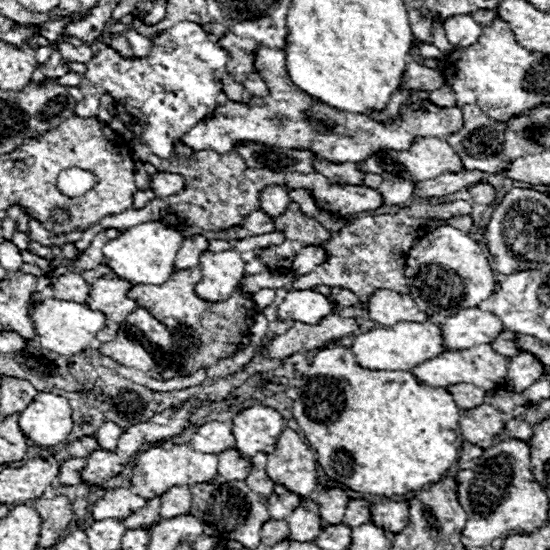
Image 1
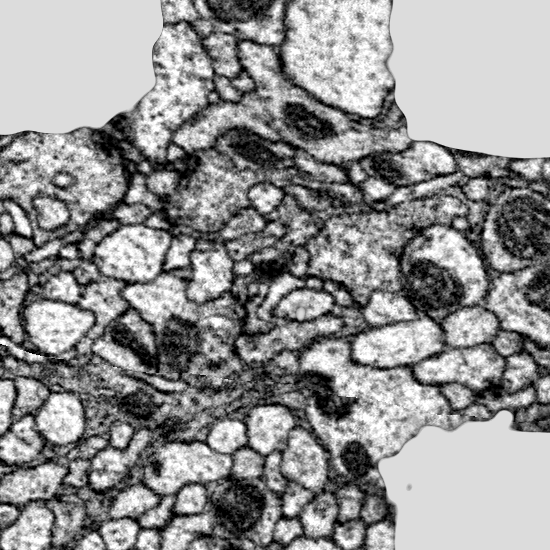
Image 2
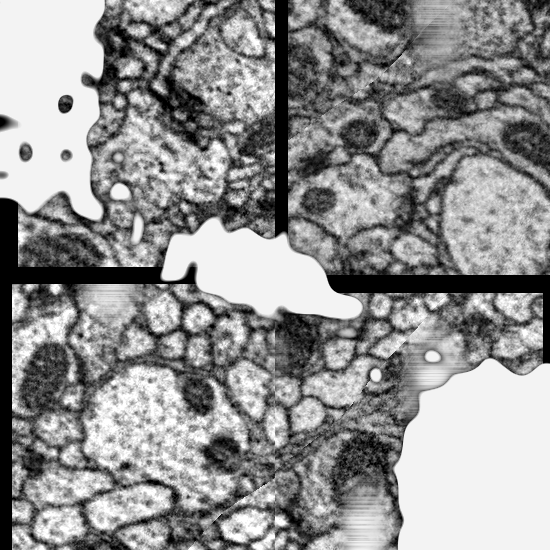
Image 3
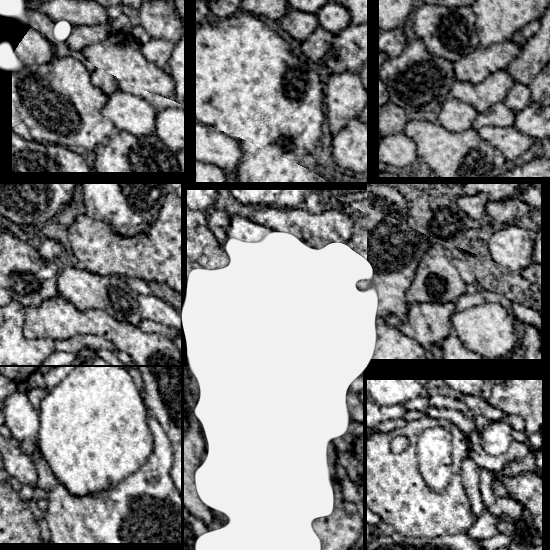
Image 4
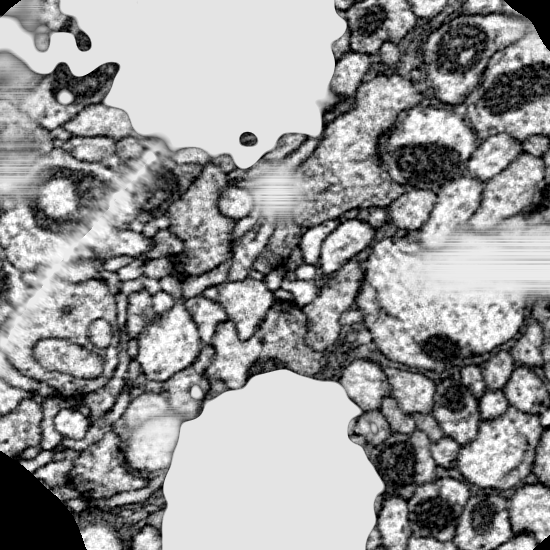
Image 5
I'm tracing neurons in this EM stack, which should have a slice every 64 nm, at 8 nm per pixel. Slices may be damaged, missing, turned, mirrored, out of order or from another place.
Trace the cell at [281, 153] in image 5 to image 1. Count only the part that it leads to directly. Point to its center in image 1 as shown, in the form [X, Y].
[395, 194]

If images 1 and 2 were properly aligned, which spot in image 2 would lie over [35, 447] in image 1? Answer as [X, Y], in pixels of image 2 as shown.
[46, 448]

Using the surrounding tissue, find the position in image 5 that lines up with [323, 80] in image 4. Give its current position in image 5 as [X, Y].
[437, 380]

